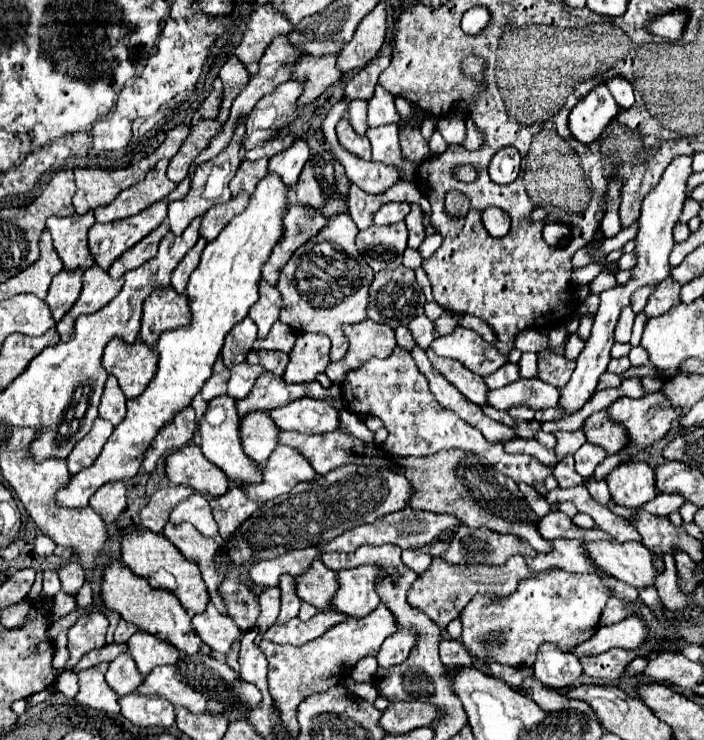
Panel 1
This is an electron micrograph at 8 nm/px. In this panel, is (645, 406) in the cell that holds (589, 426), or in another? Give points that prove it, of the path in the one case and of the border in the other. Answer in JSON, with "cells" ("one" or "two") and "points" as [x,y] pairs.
{"cells":"two","points":[[605,411],[607,417],[612,422],[620,423],[626,429],[625,435],[628,437],[628,443],[624,449],[621,449],[614,455],[607,455]]}

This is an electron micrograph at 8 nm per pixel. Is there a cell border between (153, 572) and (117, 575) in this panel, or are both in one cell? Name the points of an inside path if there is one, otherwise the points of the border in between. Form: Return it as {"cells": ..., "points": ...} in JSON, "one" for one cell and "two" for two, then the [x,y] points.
{"cells":"two","points":[[121,561],[136,576],[140,576],[140,578],[148,581],[152,588],[169,590],[189,612],[189,615],[192,616]]}

